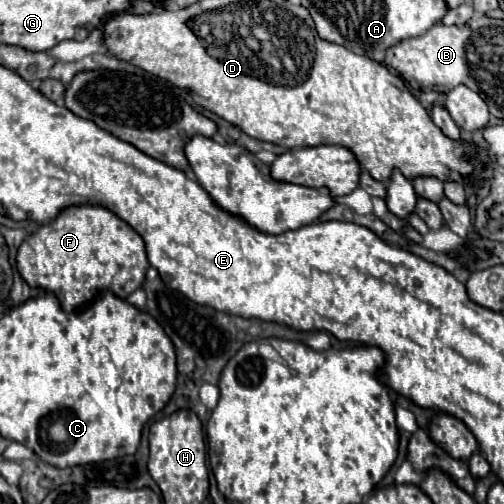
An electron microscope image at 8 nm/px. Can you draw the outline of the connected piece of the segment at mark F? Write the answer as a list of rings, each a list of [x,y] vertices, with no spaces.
[[[80,204],[64,208],[52,222],[30,234],[18,248],[16,266],[30,288],[52,292],[62,308],[70,312],[72,308],[90,302],[94,294],[104,288],[114,288],[118,298],[126,298],[142,286],[150,264],[144,240],[130,224],[108,208]]]

